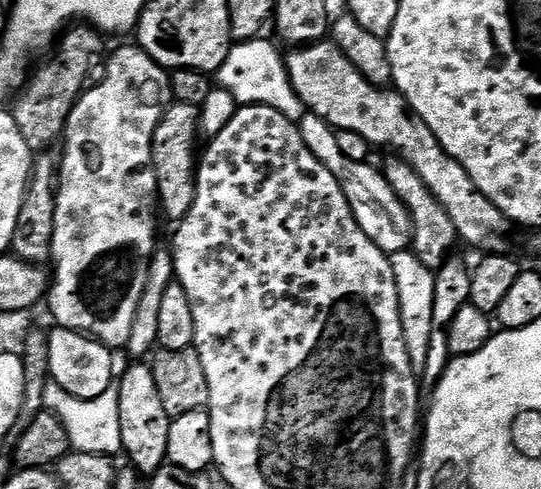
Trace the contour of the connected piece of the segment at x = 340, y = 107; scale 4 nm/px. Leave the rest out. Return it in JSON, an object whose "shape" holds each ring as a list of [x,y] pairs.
{"shape":[[[331,41],[300,45],[289,51],[292,51],[289,55],[288,53],[286,55],[289,81],[292,83],[294,93],[297,94],[311,114],[322,117],[322,121],[326,121],[328,126],[336,131],[358,133],[358,137],[362,137],[373,148],[384,147],[396,154],[393,156],[396,156],[401,162],[408,164],[416,175],[422,179],[426,189],[439,201],[442,209],[446,209],[457,236],[463,242],[465,239],[470,246],[481,247],[481,252],[484,253],[504,253],[509,250],[508,239],[502,232],[495,231],[488,223],[479,223],[476,220],[476,211],[491,212],[493,210],[492,202],[481,191],[477,191],[474,181],[470,181],[466,169],[462,169],[462,165],[451,159],[442,149],[442,145],[436,140],[434,133],[430,133],[430,129],[424,122],[412,113],[412,108],[400,96],[399,91],[395,89],[381,90],[381,88],[375,87],[373,83],[366,81],[354,69],[350,60],[340,52],[340,48]]]}

